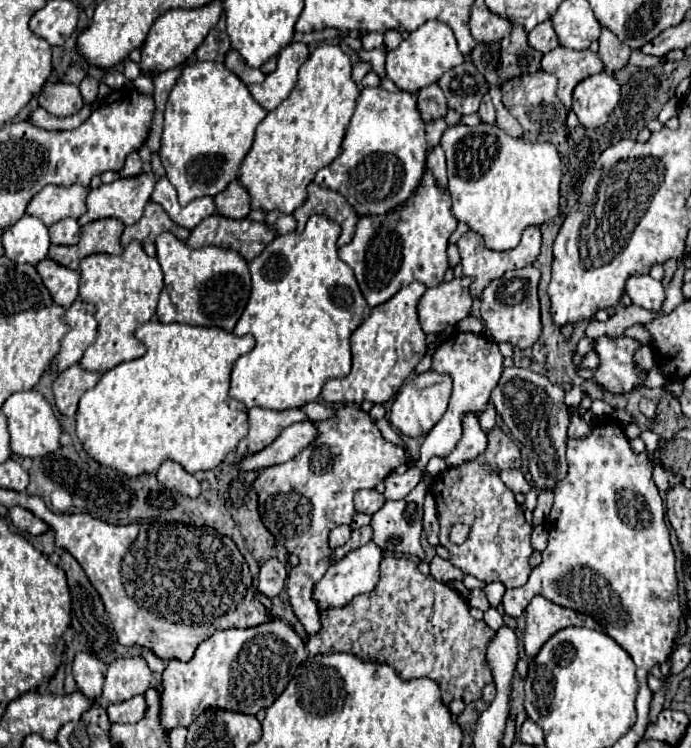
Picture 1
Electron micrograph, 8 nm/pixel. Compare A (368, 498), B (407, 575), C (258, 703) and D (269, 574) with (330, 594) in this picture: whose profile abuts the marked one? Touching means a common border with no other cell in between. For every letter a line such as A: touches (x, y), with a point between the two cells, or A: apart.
A: apart
B: touches (358, 594)
C: apart
D: apart

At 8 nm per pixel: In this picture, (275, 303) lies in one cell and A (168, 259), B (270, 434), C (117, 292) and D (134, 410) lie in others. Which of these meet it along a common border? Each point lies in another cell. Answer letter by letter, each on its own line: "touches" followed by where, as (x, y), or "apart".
A: touches (248, 297)
B: touches (273, 408)
C: apart
D: touches (235, 362)

